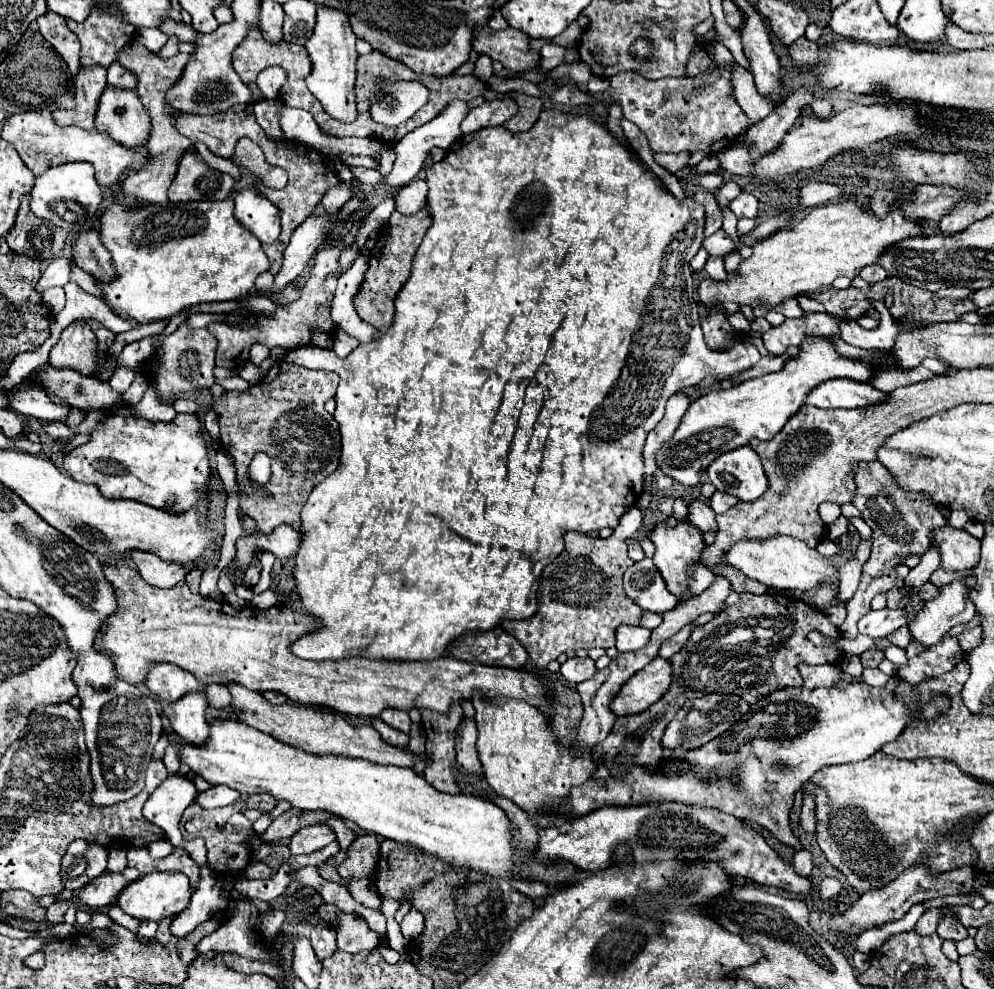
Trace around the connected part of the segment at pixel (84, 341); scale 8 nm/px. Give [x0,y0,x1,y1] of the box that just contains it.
[50,320,104,376]

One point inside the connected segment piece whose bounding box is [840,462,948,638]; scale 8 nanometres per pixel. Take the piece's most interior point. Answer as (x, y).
(901, 526)

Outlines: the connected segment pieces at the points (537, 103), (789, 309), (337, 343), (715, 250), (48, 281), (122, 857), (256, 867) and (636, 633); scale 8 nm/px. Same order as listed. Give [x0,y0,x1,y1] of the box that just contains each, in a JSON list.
[[504,92,542,132],[770,298,804,318],[334,330,360,358],[702,230,736,256],[38,256,70,292],[108,848,126,872],[246,862,272,879],[616,626,650,652]]

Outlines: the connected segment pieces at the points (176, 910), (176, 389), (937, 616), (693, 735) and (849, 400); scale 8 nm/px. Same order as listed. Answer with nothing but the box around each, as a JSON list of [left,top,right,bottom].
[[116,872,192,922],[146,322,218,402],[908,580,976,648],[662,694,750,750],[806,380,888,408]]

